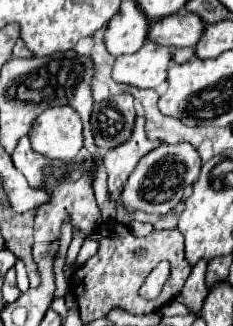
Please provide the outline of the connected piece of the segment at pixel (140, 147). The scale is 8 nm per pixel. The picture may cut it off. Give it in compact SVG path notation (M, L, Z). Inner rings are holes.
M137 116L137 118L135 118L135 132L131 132L131 138L129 138L127 142L123 142L123 146L115 146L115 148L107 150L107 154L103 156L103 164L105 164L107 174L109 174L109 192L111 192L111 198L113 198L113 200L119 198L119 194L121 194L121 190L123 190L123 186L125 186L125 182L127 182L131 170L137 166L137 162L139 162L151 148L157 148L159 144L163 144L163 142L151 140L151 138L147 136L145 118L143 118L143 116Z

